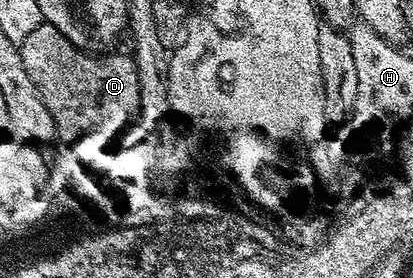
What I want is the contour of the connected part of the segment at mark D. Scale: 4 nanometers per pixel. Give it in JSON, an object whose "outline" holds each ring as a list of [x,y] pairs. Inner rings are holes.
{"outline":[[[47,24],[34,28],[34,32],[30,32],[30,36],[26,36],[26,40],[19,43],[19,47],[22,64],[26,64],[30,80],[34,80],[50,116],[54,116],[59,141],[81,142],[82,145],[88,146],[90,153],[100,154],[108,145],[111,147],[137,117],[140,109],[140,89],[136,60],[131,53],[108,52],[103,56],[93,56],[76,49],[70,44],[70,40],[66,40],[66,36],[62,36],[62,32],[58,32],[58,28]]]}

